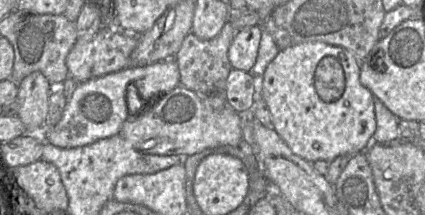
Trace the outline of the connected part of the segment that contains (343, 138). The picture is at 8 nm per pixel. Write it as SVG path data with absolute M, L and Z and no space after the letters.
M314 41L300 43L280 50L276 57L266 67L262 77L259 78L259 88L261 98L265 101L271 113L273 123L272 128L294 154L310 163L314 163L318 160L325 160L330 163L340 155L353 156L359 152L365 152L372 142L372 136L376 130L374 96L360 82L360 62L345 48L329 45L320 41Z

